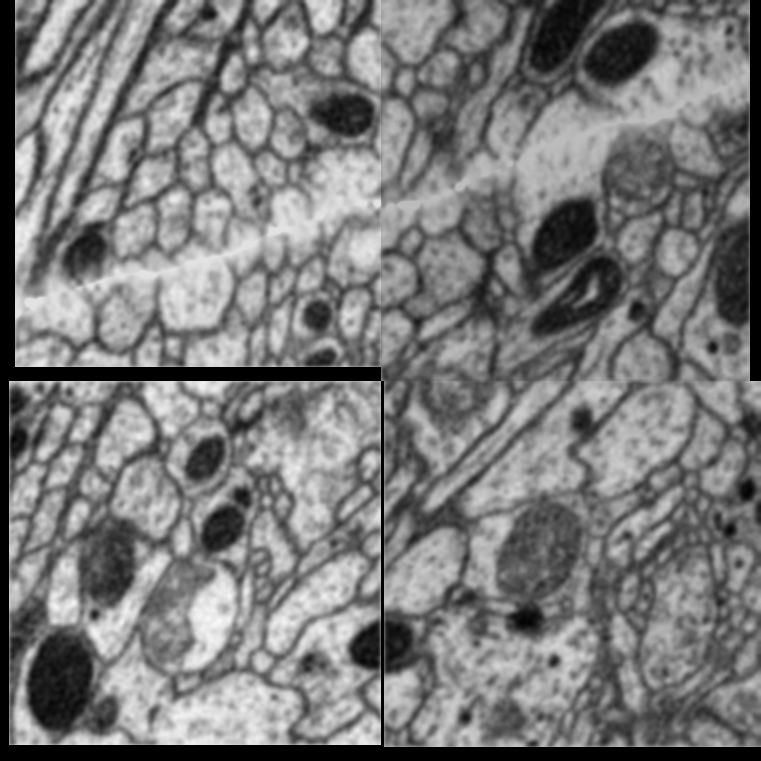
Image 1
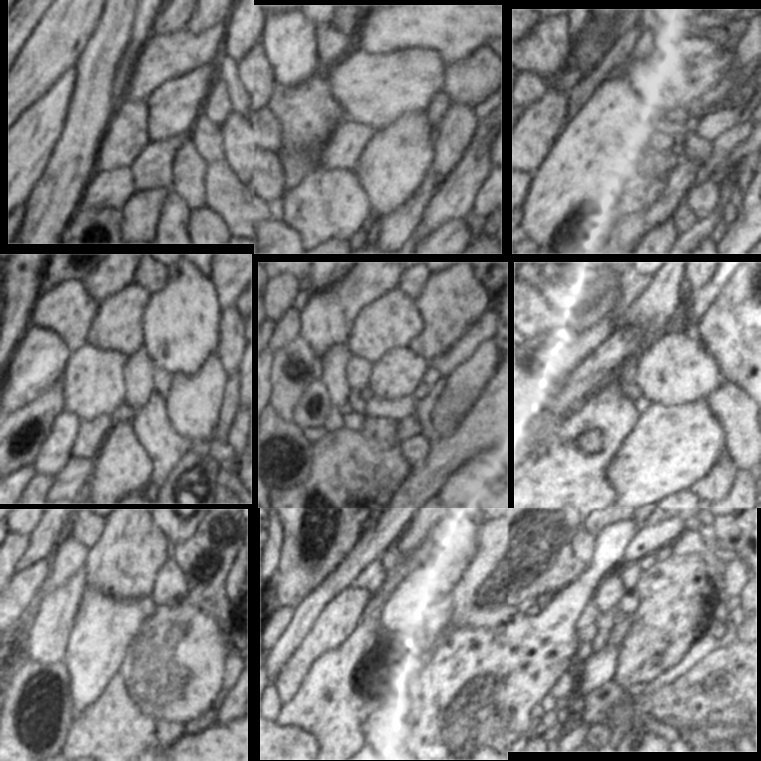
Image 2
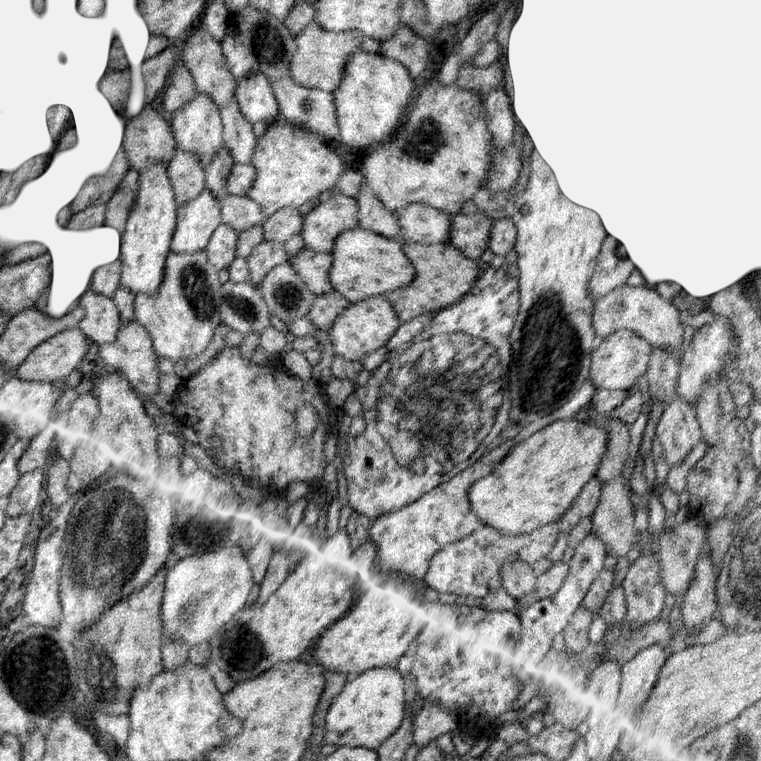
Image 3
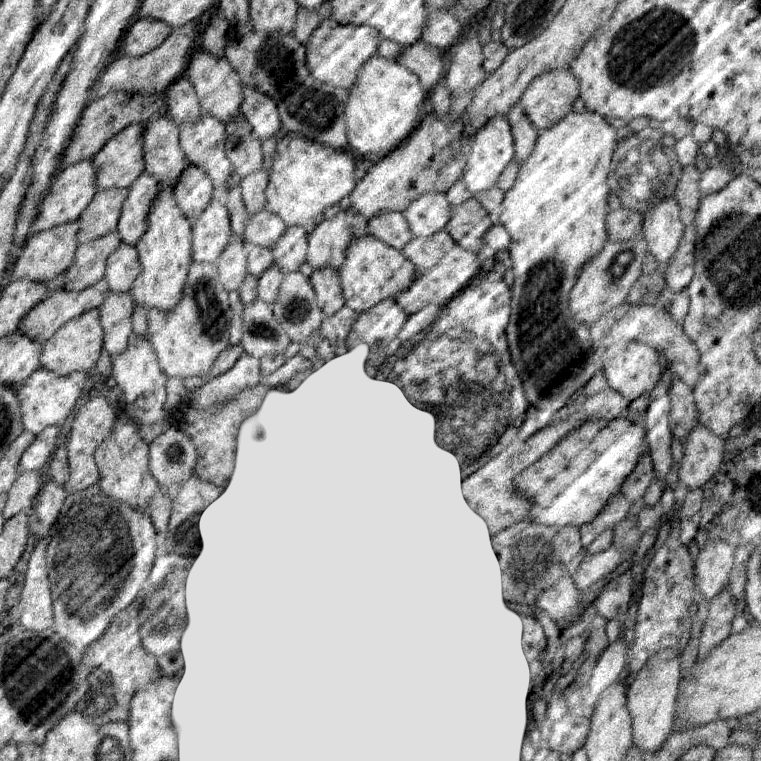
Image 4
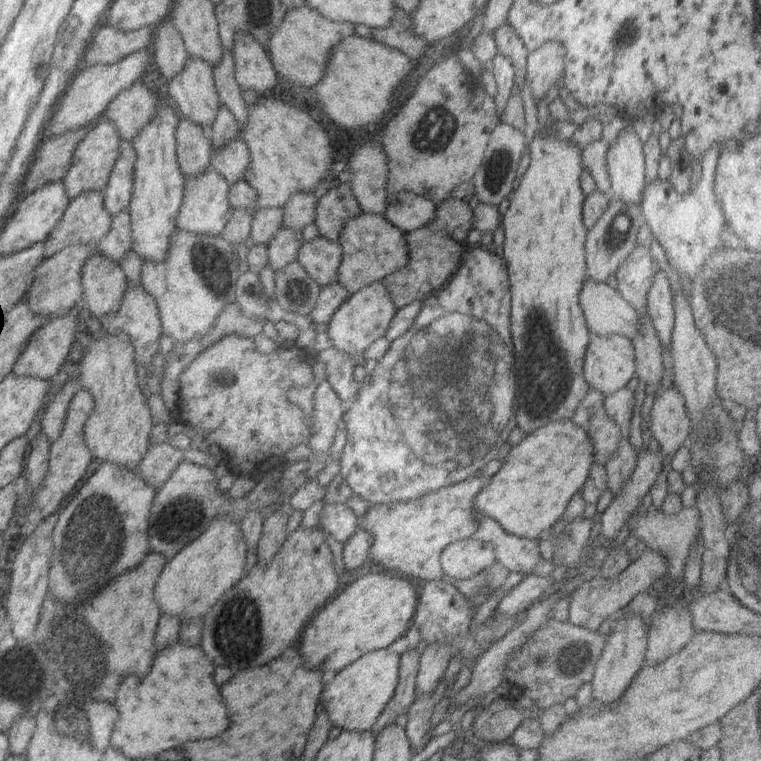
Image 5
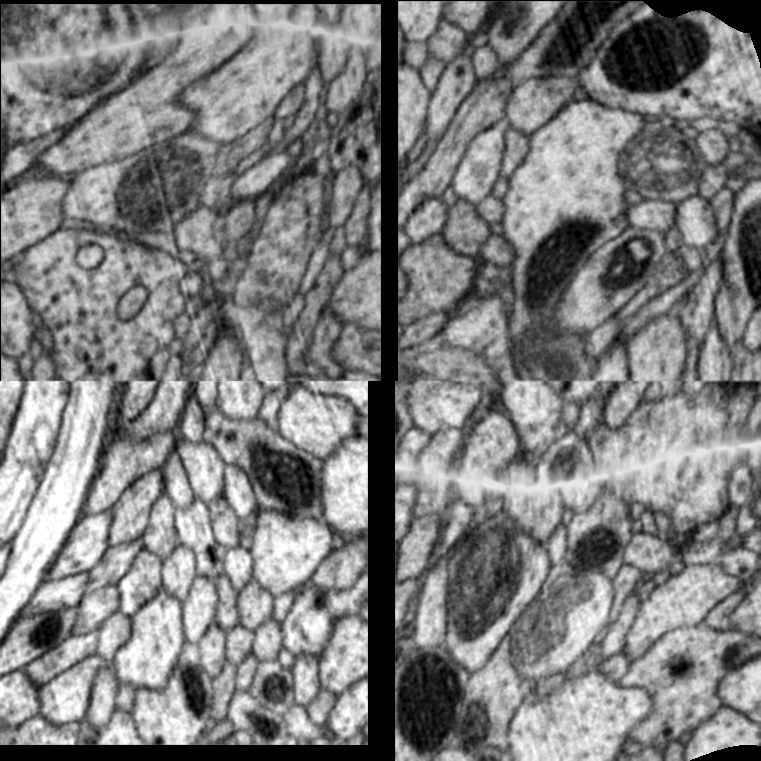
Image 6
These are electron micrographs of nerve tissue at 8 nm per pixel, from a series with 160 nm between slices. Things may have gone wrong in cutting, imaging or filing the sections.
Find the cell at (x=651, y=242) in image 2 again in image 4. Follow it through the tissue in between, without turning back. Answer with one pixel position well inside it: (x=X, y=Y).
(x=622, y=225)

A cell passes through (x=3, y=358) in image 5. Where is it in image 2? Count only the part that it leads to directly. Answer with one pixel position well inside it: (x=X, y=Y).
(x=120, y=268)

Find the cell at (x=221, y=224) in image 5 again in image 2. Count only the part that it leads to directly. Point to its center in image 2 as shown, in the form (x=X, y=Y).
(x=235, y=265)

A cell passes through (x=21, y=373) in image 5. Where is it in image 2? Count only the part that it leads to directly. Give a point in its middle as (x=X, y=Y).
(x=119, y=325)

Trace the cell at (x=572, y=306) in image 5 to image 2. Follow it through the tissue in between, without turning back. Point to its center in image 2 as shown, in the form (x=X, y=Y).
(x=575, y=198)

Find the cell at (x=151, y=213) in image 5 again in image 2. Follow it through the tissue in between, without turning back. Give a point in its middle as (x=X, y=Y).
(x=179, y=329)

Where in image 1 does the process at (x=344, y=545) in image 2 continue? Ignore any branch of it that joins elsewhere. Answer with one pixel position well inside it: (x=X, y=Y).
(x=316, y=460)

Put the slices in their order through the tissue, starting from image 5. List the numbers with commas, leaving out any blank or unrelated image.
5, 3, 4, 6, 1, 2

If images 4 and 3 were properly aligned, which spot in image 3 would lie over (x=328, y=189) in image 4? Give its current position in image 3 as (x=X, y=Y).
(x=323, y=190)

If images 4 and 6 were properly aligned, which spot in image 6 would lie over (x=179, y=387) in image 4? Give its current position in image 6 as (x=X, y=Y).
(x=567, y=388)

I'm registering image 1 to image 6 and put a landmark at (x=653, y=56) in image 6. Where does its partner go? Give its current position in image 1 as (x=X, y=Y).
(x=626, y=52)

